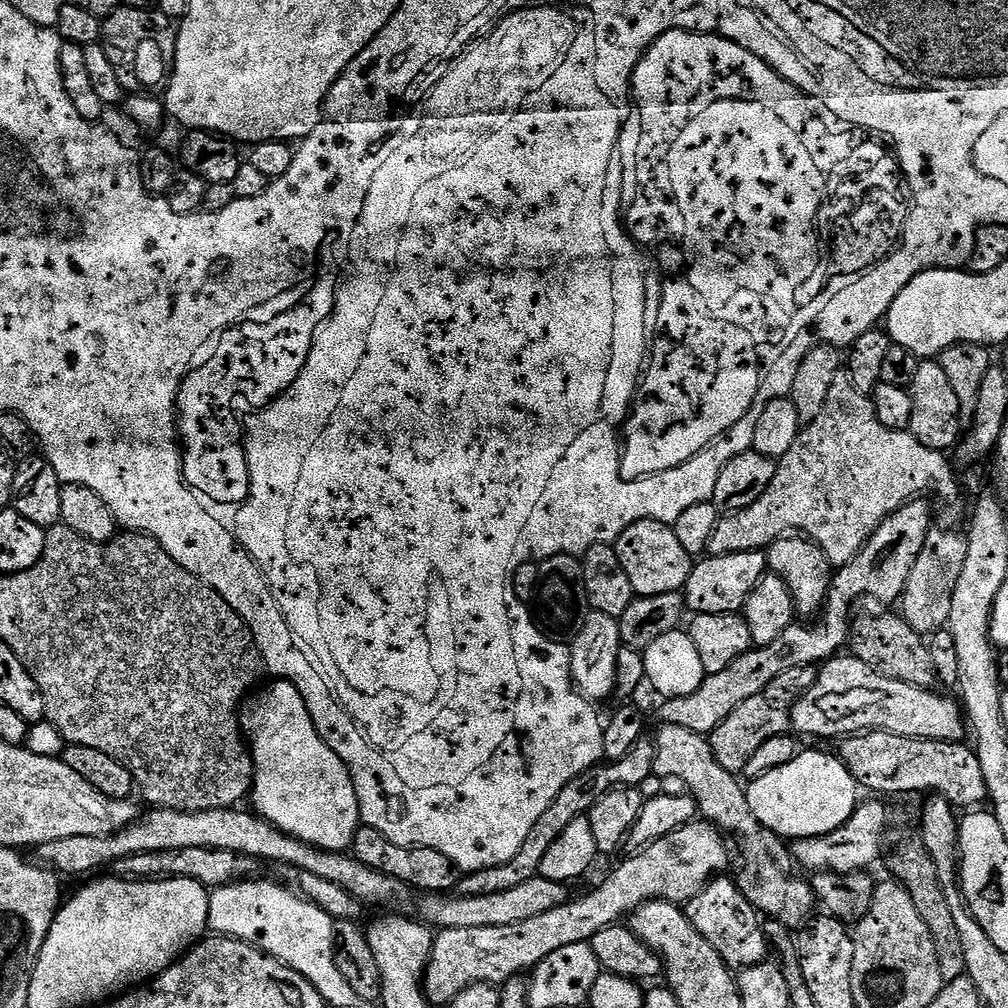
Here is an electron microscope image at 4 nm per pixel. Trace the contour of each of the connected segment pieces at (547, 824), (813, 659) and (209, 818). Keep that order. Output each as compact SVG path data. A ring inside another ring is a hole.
M642 739L633 746L630 754L626 754L626 758L601 762L595 768L578 774L578 778L570 778L570 782L566 782L566 786L562 786L562 794L558 794L558 798L554 798L554 802L550 802L546 814L542 814L542 818L538 818L534 830L530 830L530 838L526 838L526 842L522 842L522 850L518 850L518 854L514 854L514 858L510 858L510 862L502 862L502 866L490 866L486 870L467 873L458 885L459 895L478 898L482 894L503 894L505 890L510 890L513 886L522 886L522 882L530 882L530 878L539 876L542 858L545 856L546 850L550 850L550 846L557 841L562 830L566 830L566 826L570 826L570 822L574 822L574 818L587 816L588 811L594 806L594 802L606 794L610 794L610 790L639 788L642 782L646 782L646 778L653 776L655 749L655 743L651 739Z
M917 498L903 504L878 526L878 530L874 530L866 546L849 564L839 565L835 569L832 586L828 589L828 601L813 628L808 622L794 622L782 633L782 638L770 642L770 646L753 646L746 654L742 654L742 658L734 658L734 662L730 662L726 670L705 676L698 690L669 695L665 699L668 701L660 708L659 719L663 723L686 726L686 730L708 736L718 726L722 726L722 721L737 706L742 706L746 698L766 690L766 686L770 686L770 682L774 682L778 674L794 670L794 666L816 666L833 659L843 649L840 647L849 643L854 616L852 607L863 596L877 600L880 606L892 606L895 600L897 603L907 592L910 570L914 570L914 562L918 562L918 554L922 554L922 546L926 546L926 538L934 527L932 508L926 501L927 499Z
M153 807L152 812L141 815L127 824L121 832L109 836L91 836L82 834L79 838L58 838L58 842L46 842L35 849L34 856L39 863L49 867L61 877L91 877L99 868L114 866L122 858L134 854L146 854L154 850L230 850L253 856L258 862L270 860L274 866L286 864L291 868L306 870L318 878L327 878L330 882L338 882L344 890L351 893L356 900L366 906L377 904L380 910L408 910L412 904L413 889L398 882L398 878L390 878L386 874L378 874L378 870L370 870L370 866L362 866L356 857L348 852L327 852L321 848L310 846L290 834L286 834L278 826L274 826L255 811L240 812L239 807L219 808L218 810L202 810L201 812L179 812L169 808Z

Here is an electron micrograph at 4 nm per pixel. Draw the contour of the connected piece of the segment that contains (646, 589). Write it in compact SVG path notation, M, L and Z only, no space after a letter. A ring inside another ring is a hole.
M657 520L634 522L616 539L614 545L622 570L630 577L630 586L636 596L653 596L680 592L692 573L694 558L686 554L678 542L675 527Z

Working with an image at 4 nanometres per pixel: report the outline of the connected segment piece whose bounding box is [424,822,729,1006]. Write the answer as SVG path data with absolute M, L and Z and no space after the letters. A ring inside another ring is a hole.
M693 822L682 826L678 830L674 830L670 834L666 834L666 838L658 838L658 842L650 842L642 850L637 851L635 854L628 854L624 861L601 882L597 888L592 889L586 893L585 896L576 898L570 898L567 903L562 906L554 906L554 910L548 911L547 914L538 914L538 918L529 918L526 922L518 922L514 926L482 926L481 928L475 928L474 930L450 930L449 928L439 929L435 933L432 941L432 953L428 959L428 968L424 972L424 990L428 993L429 1005L436 1006L436 1004L444 1004L444 1006L451 1005L454 998L458 998L458 994L462 994L462 990L466 990L470 986L475 984L495 984L497 986L503 986L508 980L519 977L521 974L527 973L532 970L536 965L543 962L544 959L549 958L550 954L553 954L554 950L565 949L566 946L571 946L574 943L589 943L600 930L606 930L607 927L612 925L619 925L625 918L631 917L633 912L638 911L647 900L668 900L672 904L679 904L681 906L687 905L688 901L694 899L694 897L708 885L713 878L719 877L728 868L728 844L725 833L721 832L719 828L714 827L707 822Z

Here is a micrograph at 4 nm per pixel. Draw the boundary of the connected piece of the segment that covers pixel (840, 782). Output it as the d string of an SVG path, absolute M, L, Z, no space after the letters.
M803 752L785 765L753 779L746 788L754 818L758 818L762 827L792 842L825 836L838 830L838 826L845 824L858 807L857 782L840 761L839 755Z

